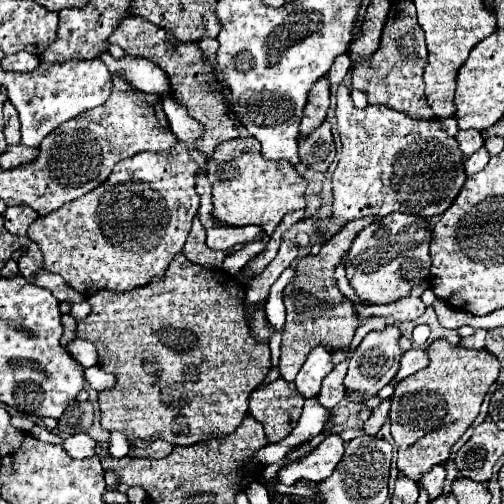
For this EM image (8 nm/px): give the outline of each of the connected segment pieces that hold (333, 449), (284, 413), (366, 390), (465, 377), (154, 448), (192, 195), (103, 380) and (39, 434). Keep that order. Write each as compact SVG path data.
M332 434L306 458L282 468L278 472L278 482L286 484L286 486L292 486L302 478L312 480L312 482L322 482L324 478L328 478L334 472L342 454L344 454L344 442L338 434Z
M284 378L256 388L250 394L250 416L264 426L266 436L272 442L280 442L296 428L302 406L304 396L300 396L296 386Z
M394 324L386 326L384 330L374 330L374 332L366 334L366 338L360 342L358 350L354 352L354 356L350 360L350 368L348 368L348 374L344 380L348 392L360 394L360 398L370 398L370 396L376 396L386 384L392 382L392 376L396 376L396 372L400 368L400 358L404 354L404 350L400 350L400 346L398 346L400 336L402 336L400 328Z
M436 340L426 352L430 358L428 368L396 384L390 410L398 470L414 482L420 482L420 476L432 466L446 464L452 446L476 420L488 388L500 374L500 362L488 350L458 348L458 345Z
M156 440L150 448L132 448L128 456L132 458L150 458L150 460L160 460L164 456L168 456L172 452L172 444L164 442L164 440Z
M180 140L168 148L168 152L140 152L118 162L110 178L92 192L32 222L28 238L40 246L44 254L44 268L60 274L64 282L84 298L90 298L98 290L130 292L148 284L154 276L162 276L172 258L182 252L200 204L200 196L196 194L198 170L200 166L190 158L188 146Z
M90 366L84 370L84 378L86 382L96 390L96 392L102 392L102 390L108 390L116 384L116 376L112 376L110 372L104 372L102 368L98 366Z
M34 426L31 430L30 433L37 439L50 443L50 444L62 444L63 439L59 437L58 435L55 435L49 430L39 427L39 426Z

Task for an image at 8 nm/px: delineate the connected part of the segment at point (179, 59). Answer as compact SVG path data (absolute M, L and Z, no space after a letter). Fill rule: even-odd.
M140 16L124 18L108 42L122 46L126 50L126 54L130 54L130 56L142 56L142 58L152 60L166 72L166 76L170 80L170 96L176 102L180 102L182 106L186 106L188 116L198 120L204 130L202 138L194 144L194 148L206 158L204 169L207 172L208 160L212 158L216 146L222 144L224 140L232 140L232 138L240 136L234 120L228 114L228 106L226 106L224 92L222 92L224 88L222 88L208 56L204 56L204 52L198 48L196 42L180 42L164 28L144 20Z

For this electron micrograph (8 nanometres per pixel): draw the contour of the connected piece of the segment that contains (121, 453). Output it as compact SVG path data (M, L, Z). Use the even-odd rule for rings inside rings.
M112 432L110 434L110 446L108 446L108 452L112 458L124 458L130 450L130 442L126 438L124 432Z

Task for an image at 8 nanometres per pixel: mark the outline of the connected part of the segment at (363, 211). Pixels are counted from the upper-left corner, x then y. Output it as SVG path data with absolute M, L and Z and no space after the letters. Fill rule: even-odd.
M342 82L338 86L338 102L336 102L336 120L338 134L342 140L340 162L332 174L332 222L350 222L356 218L382 218L392 212L416 214L422 218L444 214L452 202L456 200L460 188L466 182L464 176L464 154L458 148L458 140L448 136L442 124L434 120L420 120L416 116L408 116L392 110L382 104L368 104L358 110L350 98L350 88Z

